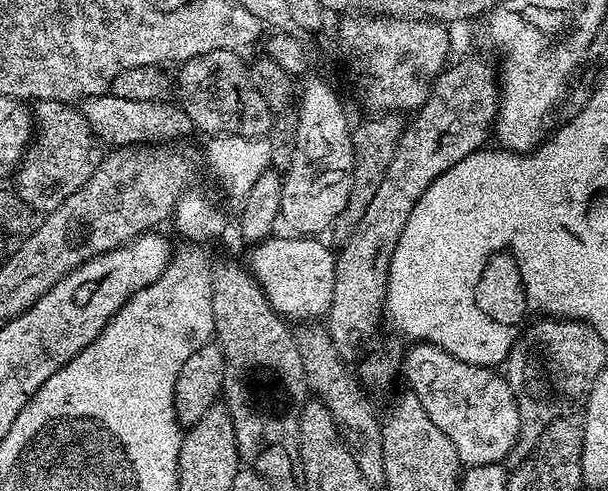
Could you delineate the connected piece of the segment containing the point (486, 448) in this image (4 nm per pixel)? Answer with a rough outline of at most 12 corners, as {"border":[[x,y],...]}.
{"border":[[414,342],[404,376],[463,465],[520,440],[505,375]]}

